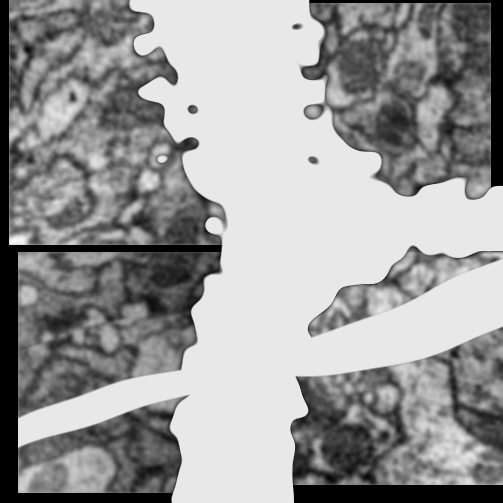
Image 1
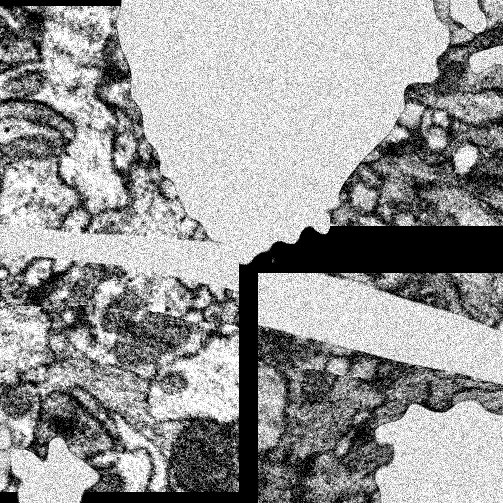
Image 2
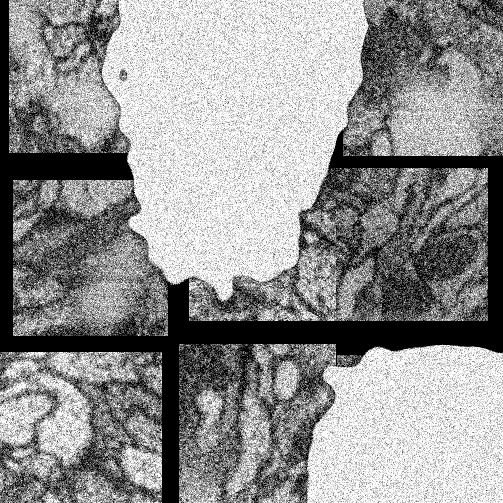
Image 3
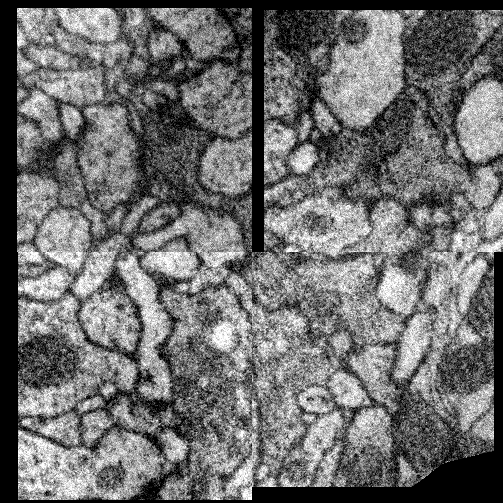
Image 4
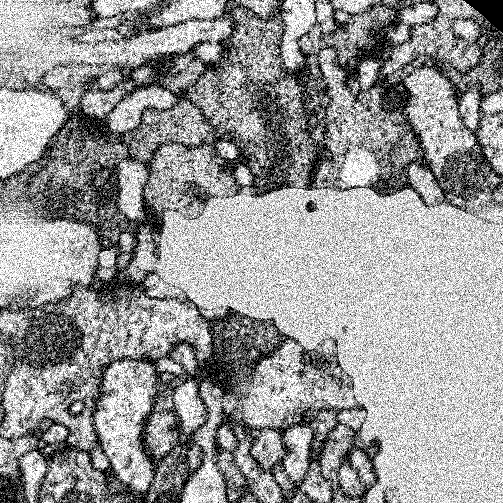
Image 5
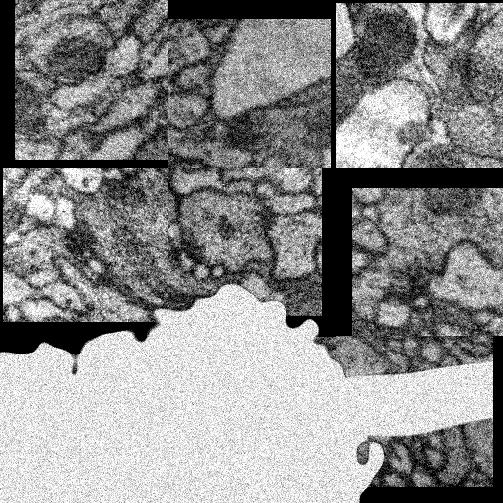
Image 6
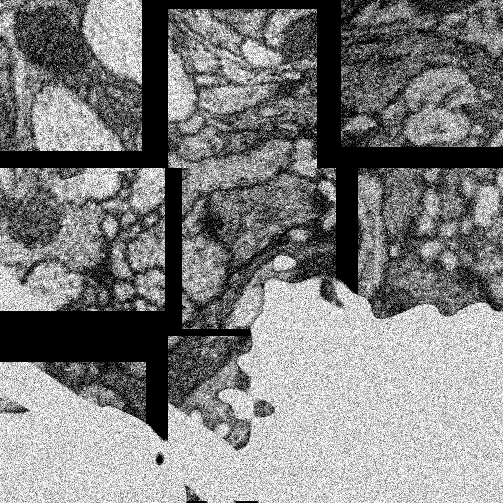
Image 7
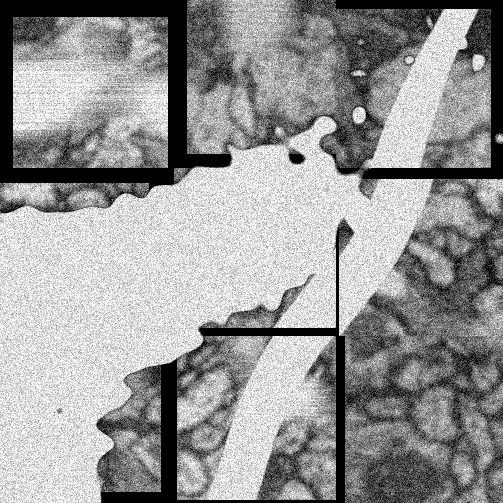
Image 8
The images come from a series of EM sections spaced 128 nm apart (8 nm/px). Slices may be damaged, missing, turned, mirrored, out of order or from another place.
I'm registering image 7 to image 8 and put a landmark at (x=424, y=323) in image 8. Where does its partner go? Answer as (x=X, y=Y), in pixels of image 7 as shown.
(x=205, y=368)

